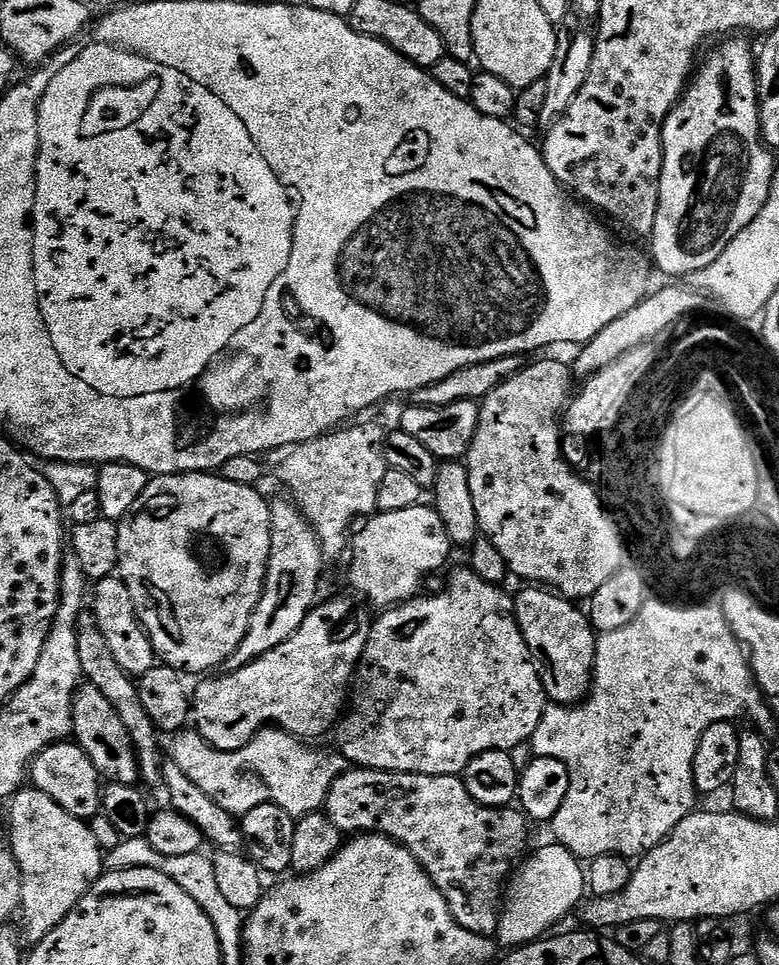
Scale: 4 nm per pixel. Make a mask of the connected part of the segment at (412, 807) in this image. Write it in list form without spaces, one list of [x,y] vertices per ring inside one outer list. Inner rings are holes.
[[[353,767],[351,770],[344,771],[336,779],[334,786],[330,786],[326,815],[330,818],[330,822],[334,822],[334,826],[338,826],[341,834],[379,834],[389,836],[391,840],[397,840],[403,848],[410,850],[410,854],[414,854],[414,858],[418,858],[418,862],[424,867],[426,874],[434,882],[434,886],[438,886],[442,898],[446,898],[454,918],[463,928],[479,936],[495,937],[498,930],[498,922],[500,921],[502,897],[505,895],[506,885],[514,869],[521,863],[522,857],[525,855],[524,847],[528,844],[530,821],[523,812],[512,806],[507,808],[487,808],[482,806],[474,798],[470,798],[470,790],[466,790],[466,786],[460,776],[427,776],[426,774],[410,774],[409,772],[376,772],[373,768]]]

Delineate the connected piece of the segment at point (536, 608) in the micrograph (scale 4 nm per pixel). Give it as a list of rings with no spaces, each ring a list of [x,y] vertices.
[[[524,586],[520,593],[515,593],[516,621],[524,635],[526,646],[532,655],[534,666],[538,670],[538,678],[542,678],[544,692],[549,701],[554,704],[578,704],[587,697],[592,690],[592,674],[596,666],[597,633],[592,621],[586,615],[583,607],[567,600],[559,592],[543,586]]]

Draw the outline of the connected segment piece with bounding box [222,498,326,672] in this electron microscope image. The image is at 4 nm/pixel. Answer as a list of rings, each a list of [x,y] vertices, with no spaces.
[[[273,499],[270,504],[270,558],[264,589],[250,618],[246,638],[242,638],[238,650],[234,650],[234,654],[230,654],[228,661],[222,665],[224,672],[242,670],[242,666],[282,646],[299,630],[318,603],[316,591],[320,588],[320,567],[324,563],[326,558],[312,523],[291,499]]]

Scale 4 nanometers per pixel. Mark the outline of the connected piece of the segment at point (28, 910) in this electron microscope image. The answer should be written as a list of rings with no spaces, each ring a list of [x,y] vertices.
[[[25,786],[10,800],[10,851],[21,873],[22,898],[21,915],[24,916],[25,943],[30,946],[40,944],[50,931],[56,929],[78,902],[93,887],[104,872],[104,852],[98,846],[91,827],[65,811],[48,794]]]

